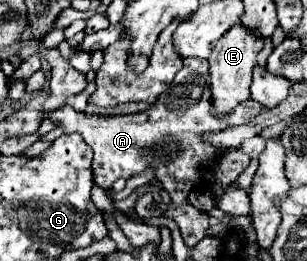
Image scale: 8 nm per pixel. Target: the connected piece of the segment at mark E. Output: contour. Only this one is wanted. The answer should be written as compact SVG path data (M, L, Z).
M235 25L233 29L229 29L213 45L213 53L209 57L209 75L211 75L209 87L213 93L213 113L217 113L217 117L231 113L235 109L235 105L249 99L251 73L253 73L253 67L257 65L255 57L261 49L263 49L263 37L251 33L243 25Z

